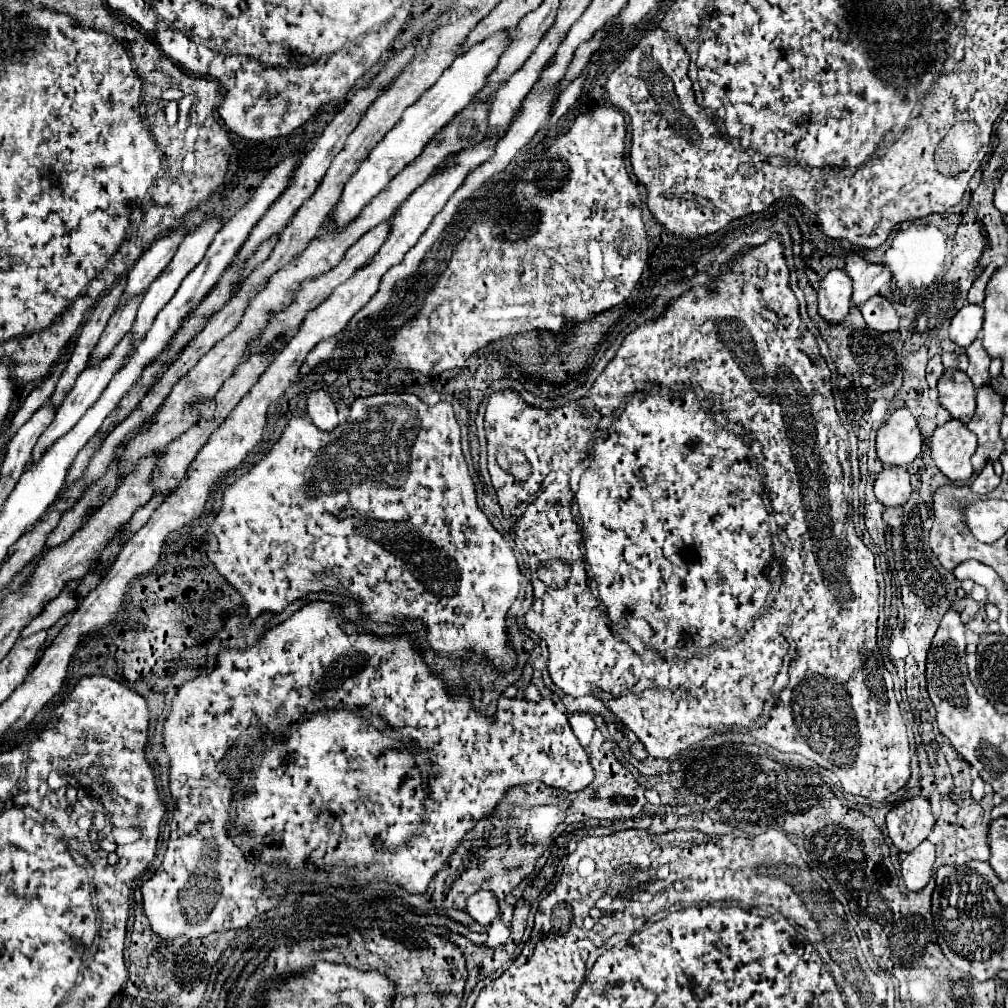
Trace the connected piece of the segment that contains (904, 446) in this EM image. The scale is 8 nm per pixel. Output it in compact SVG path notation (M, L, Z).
M897 409L877 431L877 455L885 467L907 467L921 453L921 431L907 409Z

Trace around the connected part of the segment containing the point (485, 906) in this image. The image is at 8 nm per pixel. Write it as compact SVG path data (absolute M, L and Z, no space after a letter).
M479 891L467 899L467 905L463 909L475 923L479 925L491 925L497 919L499 907L497 899L491 891Z

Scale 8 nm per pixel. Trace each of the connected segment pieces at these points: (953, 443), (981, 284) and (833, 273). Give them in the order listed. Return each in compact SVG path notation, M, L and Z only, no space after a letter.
M957 419L939 425L931 437L931 457L939 471L951 481L971 479L971 455L975 447L977 437Z
M989 265L989 267L975 279L973 287L969 289L969 303L977 303L977 305L983 303L983 299L985 299L985 287L987 287L991 275L995 273L995 269L997 269L995 265Z
M831 269L819 285L819 315L831 323L841 323L851 307L853 281L843 269Z

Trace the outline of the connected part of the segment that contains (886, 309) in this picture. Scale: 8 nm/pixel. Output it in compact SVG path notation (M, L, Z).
M875 295L873 299L865 301L861 305L861 313L863 313L865 323L875 331L885 333L885 331L897 331L899 329L899 315L891 307L891 303L881 295Z

